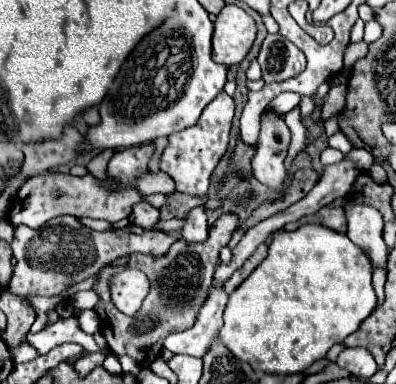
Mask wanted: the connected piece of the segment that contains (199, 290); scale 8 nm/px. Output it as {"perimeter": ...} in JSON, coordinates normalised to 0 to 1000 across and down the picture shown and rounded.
{"perimeter":[[[566,555],[530,591],[530,617],[515,633],[444,628],[429,643],[429,654],[409,669],[338,659],[323,680],[323,695],[354,701],[379,727],[379,763],[338,826],[303,815],[283,789],[283,768],[278,768],[278,747],[273,747],[273,716],[283,716],[283,690],[253,706],[247,732],[237,742],[237,753],[253,763],[253,784],[237,799],[237,810],[258,826],[258,867],[273,888],[273,904],[283,919],[328,924],[354,956],[379,956],[379,945],[389,945],[389,935],[404,930],[409,888],[419,883],[419,872],[439,867],[444,857],[470,857],[470,852],[490,846],[500,805],[510,799],[510,789],[525,768],[520,758],[530,753],[540,701],[556,685],[551,659],[561,643],[576,638],[586,607],[601,596],[601,581],[606,581],[601,560]]]}

